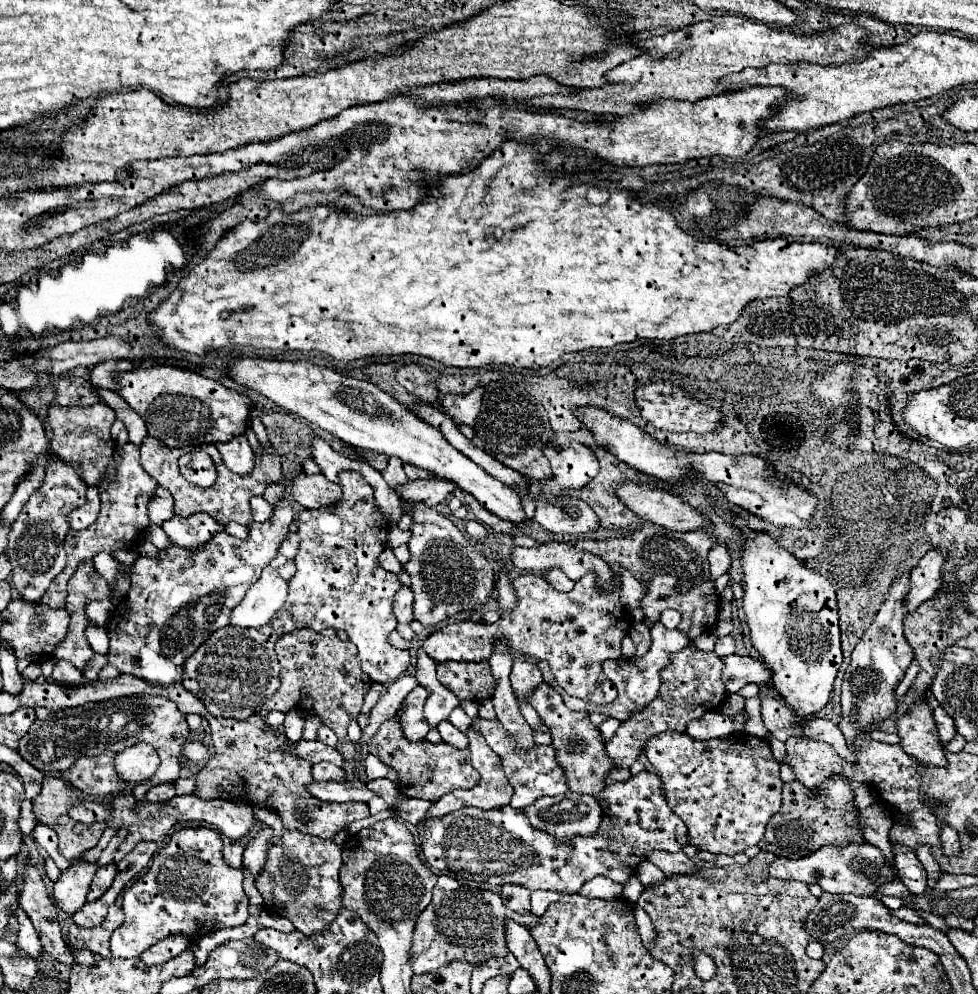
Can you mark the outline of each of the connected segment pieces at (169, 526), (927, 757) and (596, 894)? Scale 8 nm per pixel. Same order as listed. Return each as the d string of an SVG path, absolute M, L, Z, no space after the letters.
M198 512L198 514L192 514L188 518L180 518L180 516L174 516L170 520L166 520L162 524L164 532L168 534L168 538L174 542L174 544L188 544L188 546L194 546L194 544L200 544L200 542L206 542L210 540L210 536L214 536L214 532L218 530L224 530L224 524L216 522L210 514L206 512Z
M924 698L914 700L914 706L898 718L896 728L900 736L900 746L906 750L906 754L916 758L918 764L926 766L948 764L942 752L942 742L938 740L932 708Z
M596 876L583 884L578 893L590 899L612 900L622 896L622 884L614 884L610 878Z

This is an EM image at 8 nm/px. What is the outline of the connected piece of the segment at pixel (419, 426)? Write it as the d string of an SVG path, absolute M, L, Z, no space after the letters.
M236 358L228 366L226 374L240 386L264 394L280 408L302 416L316 428L330 432L354 448L384 452L388 456L398 456L402 462L426 468L434 476L456 482L460 490L470 492L494 516L512 524L530 524L518 490L488 476L486 470L454 450L454 446L450 446L436 428L430 428L426 422L418 420L418 416L414 416L414 412L410 412L404 404L366 380L344 376L332 368L316 366L306 360L292 362L262 358Z

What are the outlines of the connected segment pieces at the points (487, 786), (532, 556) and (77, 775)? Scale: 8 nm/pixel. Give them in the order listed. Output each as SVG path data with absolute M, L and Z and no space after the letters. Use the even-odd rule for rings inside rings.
M468 728L466 730L466 738L468 738L468 750L472 754L472 766L482 774L478 786L470 788L470 790L454 790L454 792L448 792L446 796L442 796L438 802L434 802L424 820L430 820L430 818L442 818L454 810L460 810L464 806L476 806L480 810L492 810L492 808L500 808L500 806L506 806L510 804L510 798L512 798L512 786L508 782L508 778L504 776L504 770L502 770L502 760L496 752L492 752L492 748L486 744L482 732L478 732L476 728Z
M548 542L532 548L512 548L512 564L522 572L540 572L560 568L570 580L580 580L584 574L602 568L602 593L614 588L613 571L608 564L592 552L578 550L570 542Z
M104 752L100 756L80 756L66 772L60 772L60 776L88 796L116 796L126 784L114 776L112 766L114 752Z

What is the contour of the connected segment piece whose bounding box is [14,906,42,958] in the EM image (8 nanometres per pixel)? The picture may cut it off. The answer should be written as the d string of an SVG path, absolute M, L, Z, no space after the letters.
M16 906L14 914L16 914L18 922L20 922L18 948L22 948L28 956L38 958L38 956L40 956L40 952L42 952L42 944L40 944L40 938L38 938L38 934L36 934L36 930L34 930L34 926L32 926L30 918L26 916L26 912L24 912L20 906Z

